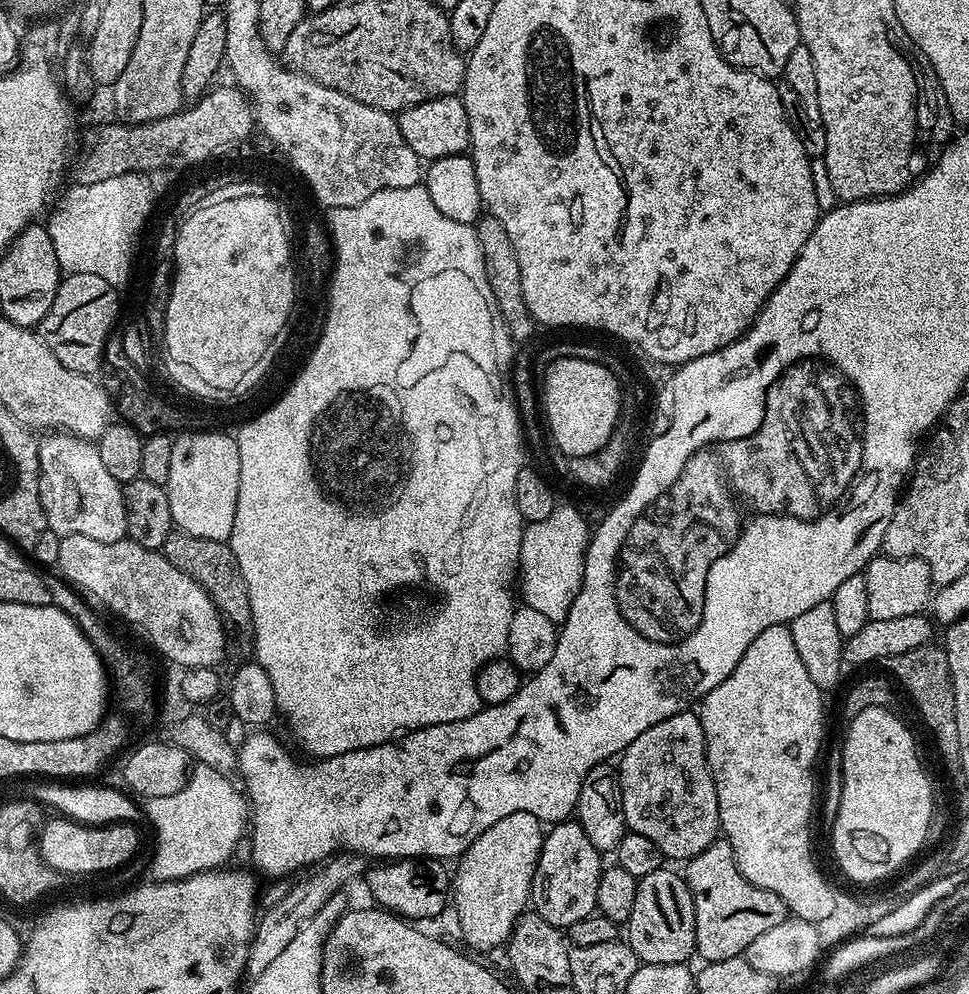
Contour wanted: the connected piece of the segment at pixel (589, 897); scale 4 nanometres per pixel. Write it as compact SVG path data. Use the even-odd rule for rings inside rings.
M569 818L553 823L544 833L532 879L530 904L535 915L561 930L572 928L574 922L582 922L582 918L593 915L597 911L598 882L602 871L600 860L602 853L590 838L586 838L586 830L582 830L579 820Z

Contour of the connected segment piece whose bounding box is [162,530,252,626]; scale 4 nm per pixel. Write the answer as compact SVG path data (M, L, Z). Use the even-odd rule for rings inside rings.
M173 530L166 538L162 549L164 557L178 570L182 570L190 578L194 578L206 590L212 600L213 609L229 625L251 625L252 607L246 590L246 582L238 570L238 562L232 553L231 543L210 538L196 538L185 532Z

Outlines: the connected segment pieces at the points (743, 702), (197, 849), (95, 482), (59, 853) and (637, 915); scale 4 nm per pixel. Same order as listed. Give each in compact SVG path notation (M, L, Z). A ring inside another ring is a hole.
M779 624L762 630L762 634L758 634L758 638L750 642L750 646L746 646L746 654L742 654L742 662L738 662L738 666L730 670L730 678L718 682L718 686L714 686L714 690L704 695L704 699L698 704L698 715L706 742L706 758L712 771L714 786L718 790L720 831L723 839L730 842L738 870L750 882L754 882L754 886L762 886L762 890L770 890L778 894L778 898L786 902L789 913L795 919L813 922L823 922L828 912L832 912L832 896L834 895L833 885L828 884L827 878L820 873L820 868L812 857L812 836L808 833L808 823L812 820L812 803L816 800L816 780L812 777L812 767L816 764L816 755L819 754L820 743L824 740L824 700L820 696L823 696L822 690L814 686L810 674L806 674L806 666L802 666L802 658L798 658L791 627Z
M195 763L182 790L162 798L149 797L145 801L144 814L154 830L150 862L153 879L180 880L194 873L213 871L235 855L236 846L246 830L248 803L239 787L232 783L229 777L218 774L210 766Z
M52 432L48 438L39 441L39 497L46 514L49 530L56 532L62 538L70 534L82 534L83 537L93 538L103 544L120 541L127 537L128 523L126 522L125 500L123 485L111 477L93 441L84 440L71 433Z
M69 818L49 819L40 829L40 857L54 870L72 876L88 876L91 872L108 872L120 868L136 852L140 836L131 823L93 826Z
M662 866L654 870L654 874L646 874L637 879L634 910L630 910L630 918L626 922L627 928L626 942L632 947L641 964L688 964L693 959L696 951L694 902L688 889L688 881L679 871L667 872L667 867Z

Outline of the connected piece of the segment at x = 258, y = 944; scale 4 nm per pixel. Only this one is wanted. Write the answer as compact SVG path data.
M341 852L329 857L326 868L316 871L308 878L294 885L278 902L274 903L265 913L259 915L256 933L252 938L247 956L247 973L255 976L270 966L278 955L290 944L318 910L329 901L329 898L344 890L344 886L357 875L363 877L367 873L368 860L356 852Z

